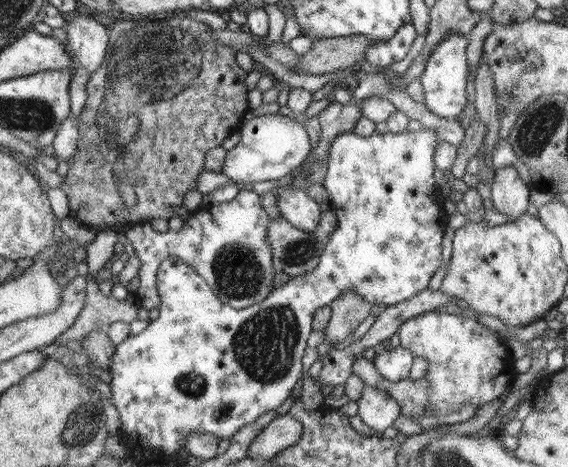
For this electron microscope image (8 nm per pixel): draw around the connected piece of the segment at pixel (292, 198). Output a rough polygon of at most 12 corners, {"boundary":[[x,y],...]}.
{"boundary":[[278,189],[278,209],[292,226],[311,232],[320,205],[306,190]]}

